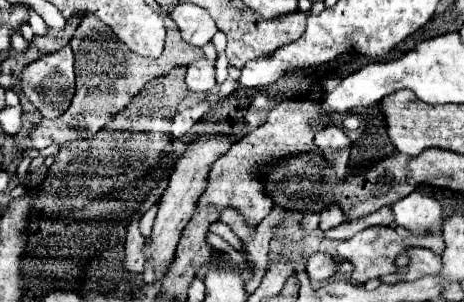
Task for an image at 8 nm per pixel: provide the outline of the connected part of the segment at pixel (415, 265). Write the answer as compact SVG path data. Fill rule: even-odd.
M419 246L407 248L405 252L411 254L411 262L409 262L405 280L419 280L423 276L441 276L441 272L443 272L441 256L433 254L427 248L419 248Z

